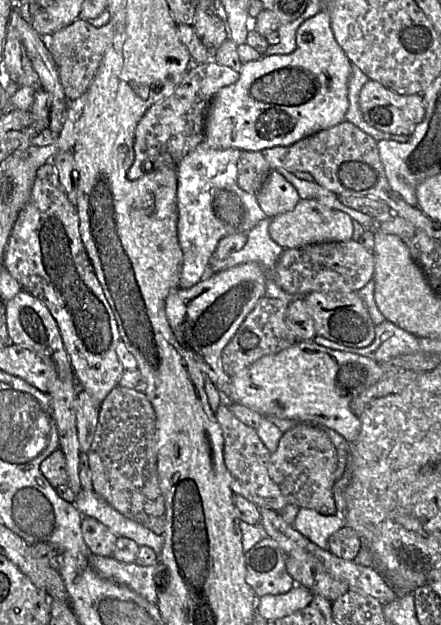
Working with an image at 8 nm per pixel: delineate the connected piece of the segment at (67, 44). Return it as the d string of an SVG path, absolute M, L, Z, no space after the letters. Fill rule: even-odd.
M78 18L50 36L42 37L58 67L60 82L69 102L83 99L114 36L115 27L111 20L106 25L98 28L89 21Z

